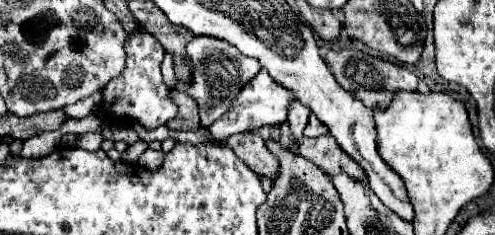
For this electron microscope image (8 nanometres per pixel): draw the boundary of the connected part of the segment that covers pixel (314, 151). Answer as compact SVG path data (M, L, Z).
M329 134L319 138L303 136L301 140L297 140L297 146L293 148L293 152L313 160L329 176L349 174L351 178L357 178L357 180L365 178L365 172L361 172L361 166L353 164L353 160L349 160L349 156L345 156L345 152L337 148L337 142Z

